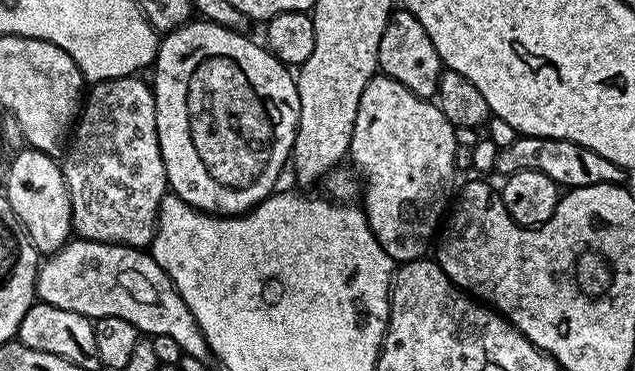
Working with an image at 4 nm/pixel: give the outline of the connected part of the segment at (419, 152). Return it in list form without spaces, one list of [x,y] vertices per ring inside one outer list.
[[[385,76],[370,79],[364,88],[364,96],[360,96],[360,108],[356,108],[356,128],[352,128],[348,158],[354,161],[353,169],[364,179],[366,224],[376,236],[380,248],[384,248],[384,252],[395,264],[427,257],[426,249],[429,246],[431,249],[452,202],[457,147],[454,126],[431,99],[416,96],[408,92],[404,84]]]

